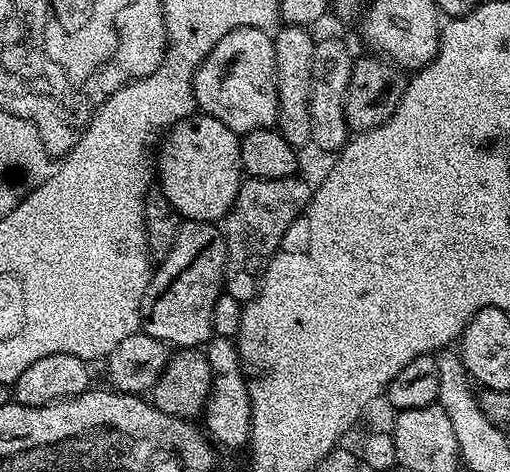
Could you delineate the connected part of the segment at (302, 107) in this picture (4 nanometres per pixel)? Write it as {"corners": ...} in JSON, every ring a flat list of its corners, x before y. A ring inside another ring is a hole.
{"corners":[[282,26,274,38,274,74,278,81,278,123,276,131,280,133,296,150,302,150,310,144,310,70,312,54,316,43,310,37,311,29,306,26]]}

